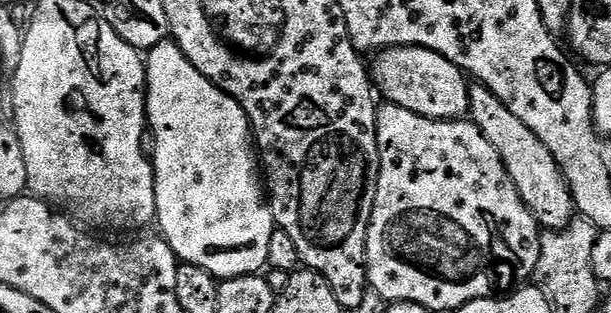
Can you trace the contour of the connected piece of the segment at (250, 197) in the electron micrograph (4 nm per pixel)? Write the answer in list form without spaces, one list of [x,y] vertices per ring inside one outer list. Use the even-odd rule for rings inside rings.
[[[166,39],[154,49],[148,50],[145,62],[145,112],[147,125],[151,130],[151,160],[153,162],[153,178],[155,179],[155,203],[157,204],[157,220],[155,222],[160,236],[171,247],[178,262],[186,265],[198,265],[211,271],[218,279],[238,277],[248,273],[261,273],[266,268],[267,247],[271,244],[271,235],[275,228],[273,212],[269,210],[266,190],[263,188],[262,178],[259,176],[259,165],[255,160],[255,149],[251,144],[251,130],[249,121],[245,118],[243,107],[231,95],[227,95],[215,83],[211,83],[195,66],[183,55],[183,51],[176,41]]]

